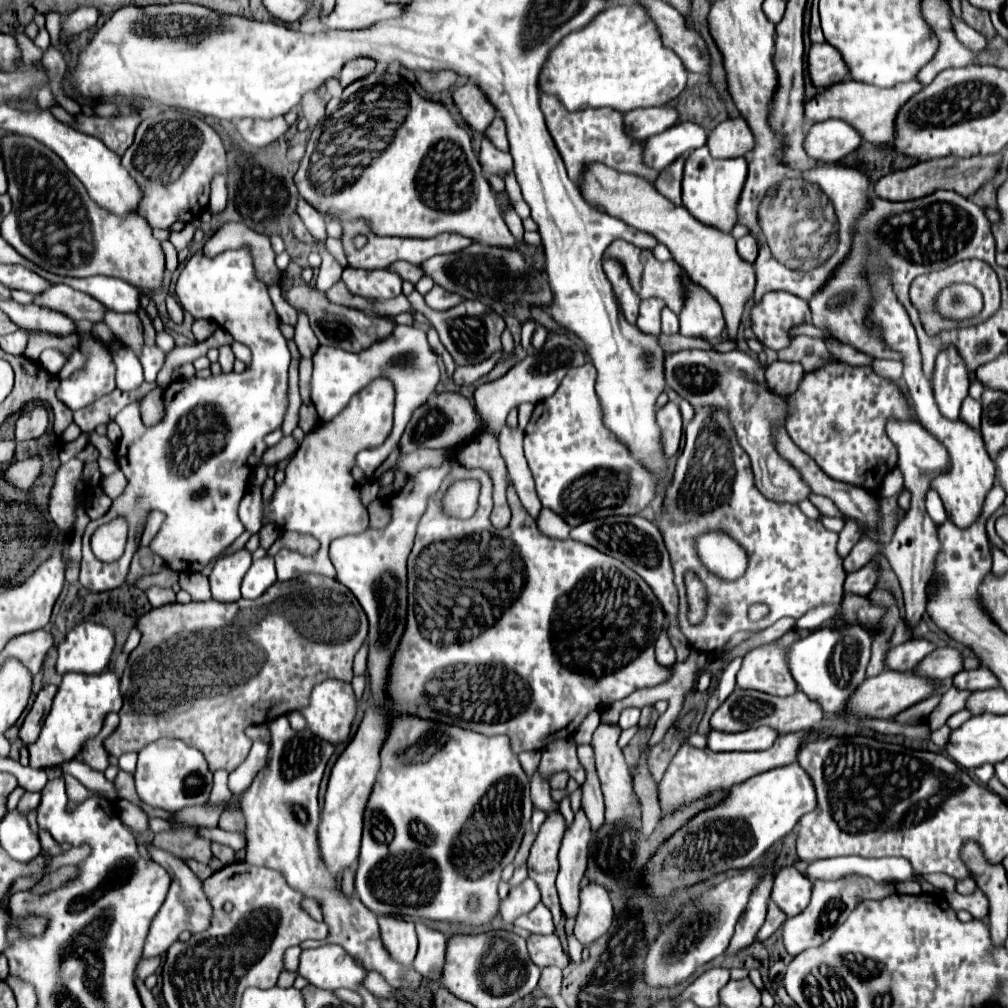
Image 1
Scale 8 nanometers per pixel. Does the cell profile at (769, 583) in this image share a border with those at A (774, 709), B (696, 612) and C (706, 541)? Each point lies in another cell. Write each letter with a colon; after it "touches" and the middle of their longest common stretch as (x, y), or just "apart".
A: apart
B: touches (687, 600)
C: touches (731, 539)

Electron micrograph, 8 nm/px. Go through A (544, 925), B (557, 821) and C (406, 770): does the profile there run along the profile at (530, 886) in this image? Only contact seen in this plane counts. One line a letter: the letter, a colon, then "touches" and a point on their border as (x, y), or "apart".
A: touches (525, 913)
B: touches (537, 886)
C: touches (498, 907)

